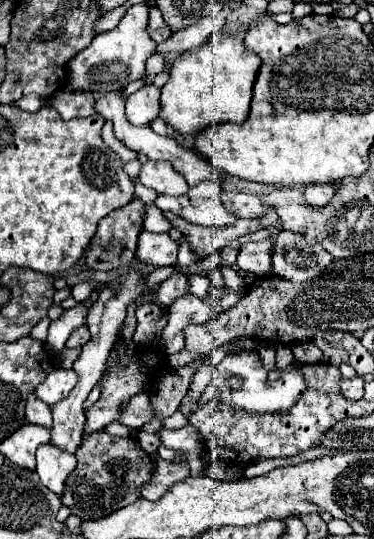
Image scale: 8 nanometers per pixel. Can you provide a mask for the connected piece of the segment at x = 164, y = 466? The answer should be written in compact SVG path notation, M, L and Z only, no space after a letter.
M156 456L156 466L152 472L152 478L144 486L140 486L140 496L146 500L158 500L162 494L166 494L166 490L172 484L182 482L188 476L190 476L190 470L184 460L168 462L168 460Z

